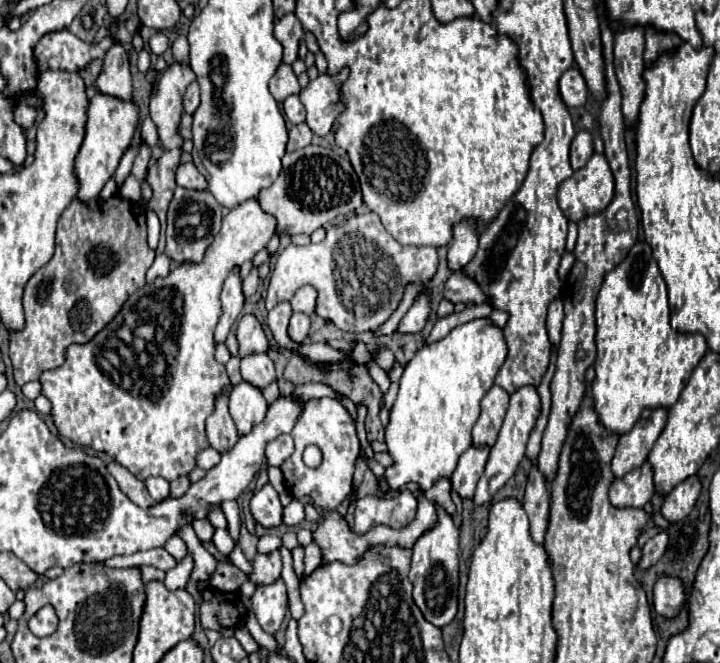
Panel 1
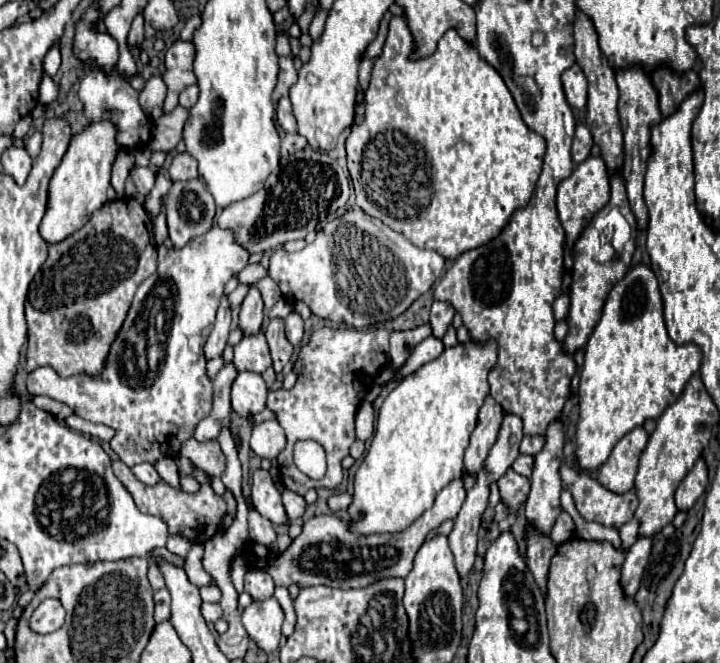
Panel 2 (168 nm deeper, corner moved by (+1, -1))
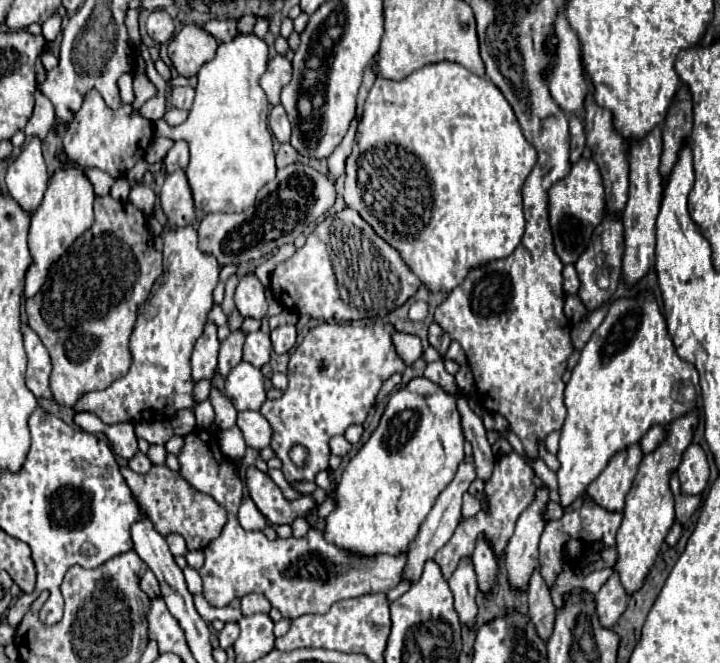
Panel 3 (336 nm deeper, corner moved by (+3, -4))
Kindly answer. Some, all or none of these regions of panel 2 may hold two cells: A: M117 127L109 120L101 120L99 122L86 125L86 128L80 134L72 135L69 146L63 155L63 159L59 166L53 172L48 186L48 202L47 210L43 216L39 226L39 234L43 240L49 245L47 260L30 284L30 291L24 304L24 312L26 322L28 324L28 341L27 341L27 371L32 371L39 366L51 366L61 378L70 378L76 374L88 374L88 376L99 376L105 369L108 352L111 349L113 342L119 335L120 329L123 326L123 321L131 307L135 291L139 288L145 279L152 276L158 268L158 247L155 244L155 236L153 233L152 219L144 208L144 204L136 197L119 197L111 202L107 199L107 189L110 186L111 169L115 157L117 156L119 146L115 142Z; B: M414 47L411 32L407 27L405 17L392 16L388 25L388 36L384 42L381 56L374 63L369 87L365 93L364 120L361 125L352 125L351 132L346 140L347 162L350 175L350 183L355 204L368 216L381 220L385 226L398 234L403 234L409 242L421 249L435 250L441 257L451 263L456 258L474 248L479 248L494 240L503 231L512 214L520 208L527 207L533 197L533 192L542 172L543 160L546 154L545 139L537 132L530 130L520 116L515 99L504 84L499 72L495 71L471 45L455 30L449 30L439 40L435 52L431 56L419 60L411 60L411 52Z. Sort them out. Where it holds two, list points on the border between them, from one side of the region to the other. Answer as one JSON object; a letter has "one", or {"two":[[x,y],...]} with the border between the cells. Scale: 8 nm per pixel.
{"A":{"two":[[108,201],[105,201],[80,228],[57,243],[49,245]]},"B":"one"}

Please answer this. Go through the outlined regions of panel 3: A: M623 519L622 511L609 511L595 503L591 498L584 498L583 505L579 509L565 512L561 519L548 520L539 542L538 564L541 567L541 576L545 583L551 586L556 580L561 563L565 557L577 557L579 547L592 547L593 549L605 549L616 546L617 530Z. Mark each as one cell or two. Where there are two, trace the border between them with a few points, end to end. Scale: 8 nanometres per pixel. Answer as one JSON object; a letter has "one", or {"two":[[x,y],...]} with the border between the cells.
{"A":"one"}

